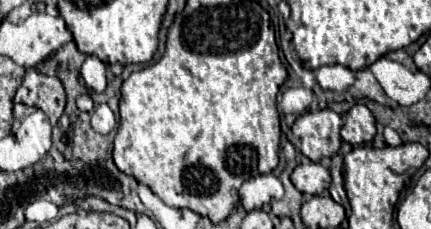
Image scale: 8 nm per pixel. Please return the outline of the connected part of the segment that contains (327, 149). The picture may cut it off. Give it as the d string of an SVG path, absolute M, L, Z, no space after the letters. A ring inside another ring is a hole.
M326 108L320 112L306 112L296 118L291 131L293 138L288 138L295 149L302 152L312 162L330 158L340 150L342 118Z

